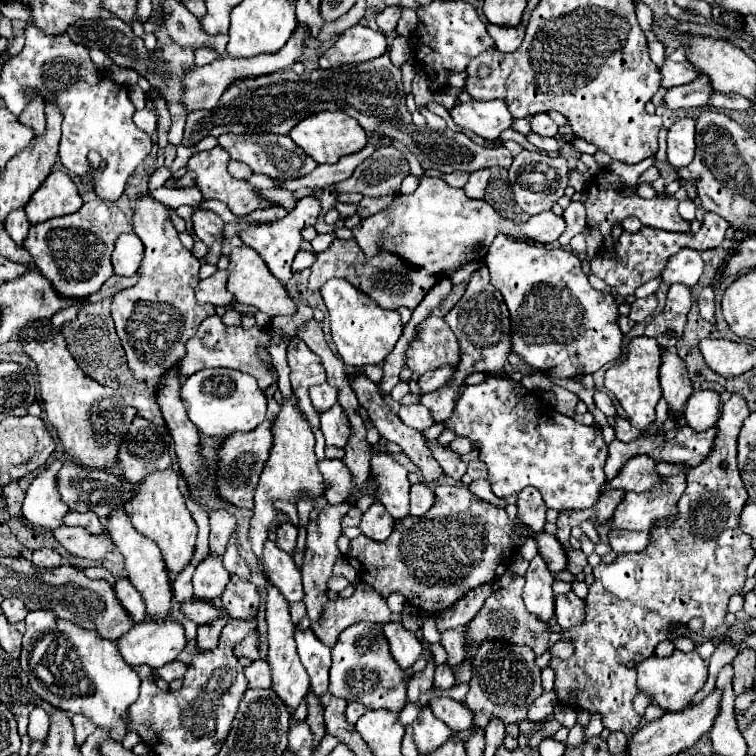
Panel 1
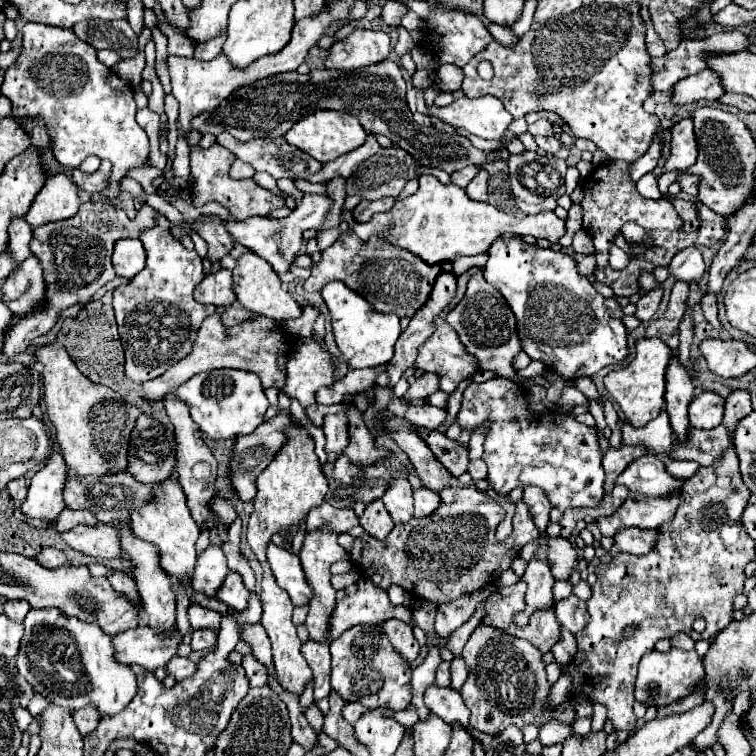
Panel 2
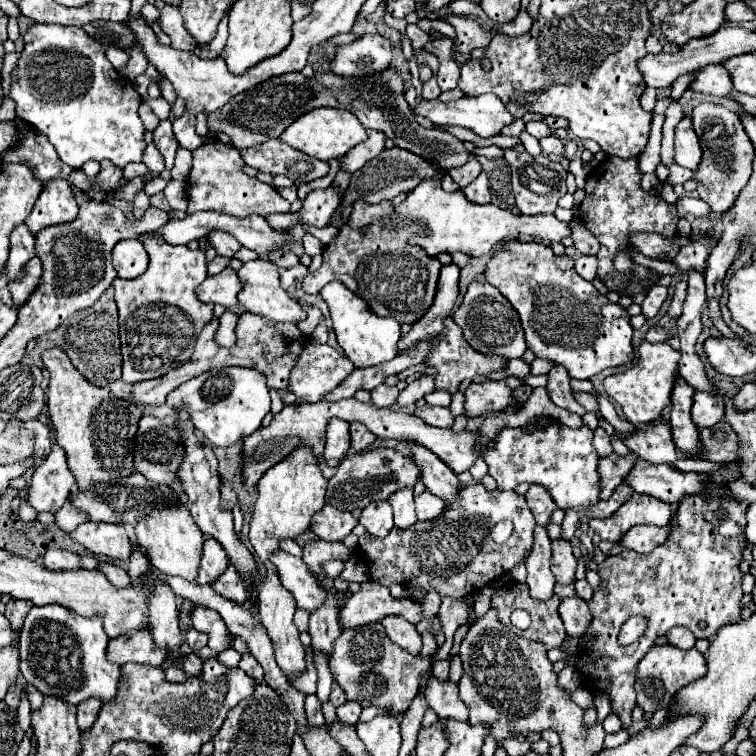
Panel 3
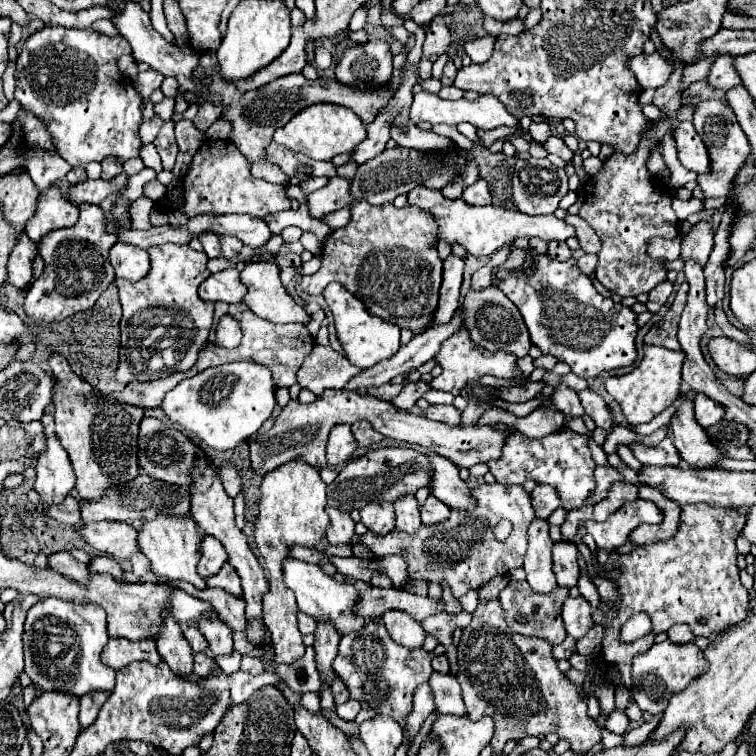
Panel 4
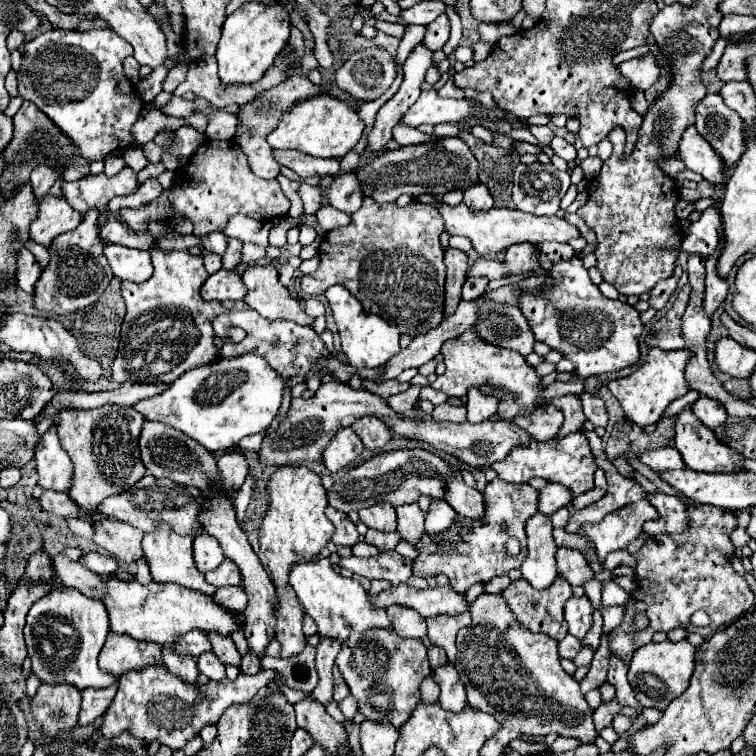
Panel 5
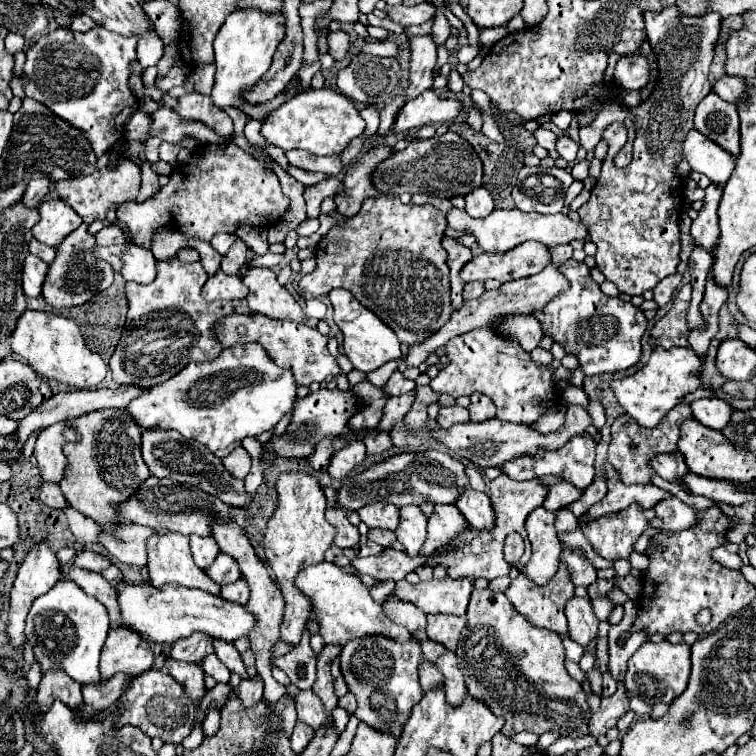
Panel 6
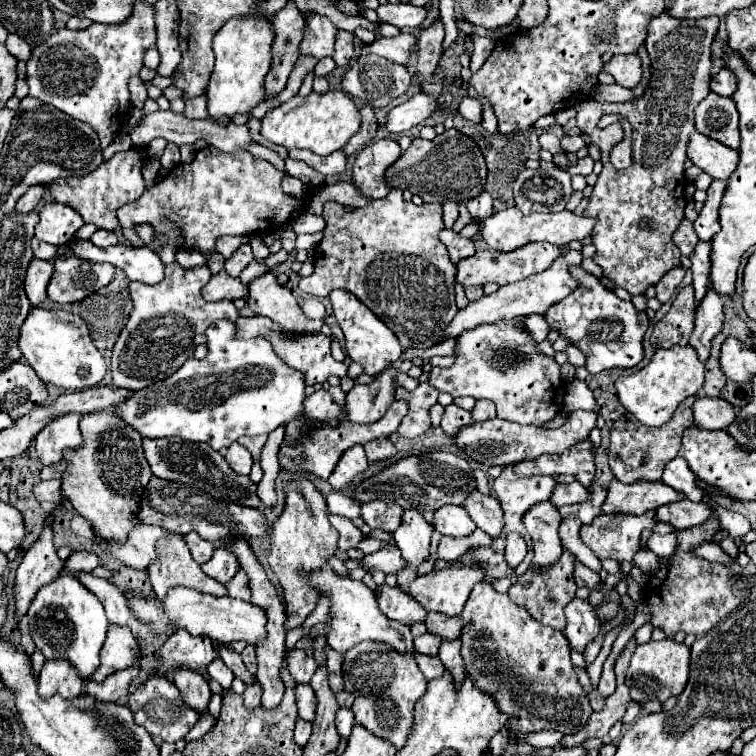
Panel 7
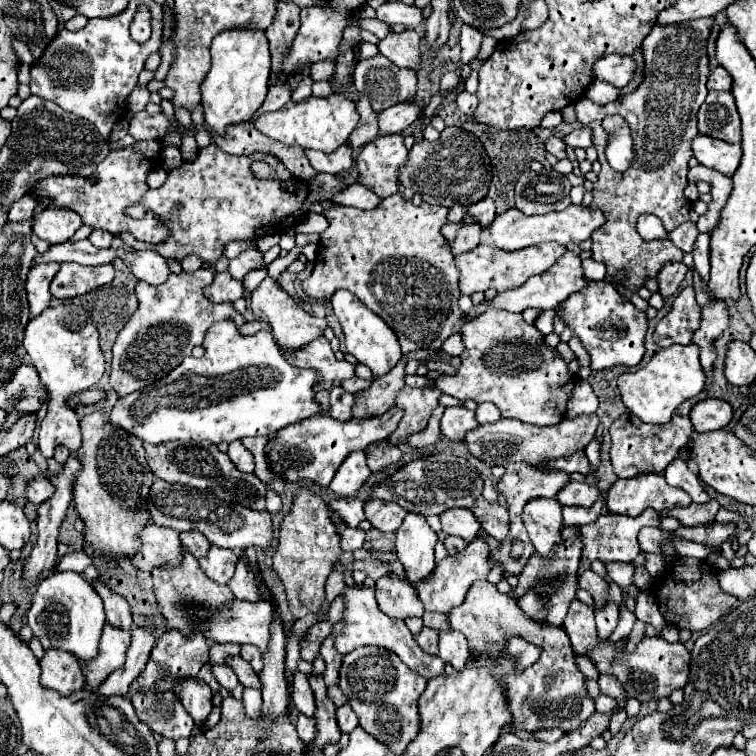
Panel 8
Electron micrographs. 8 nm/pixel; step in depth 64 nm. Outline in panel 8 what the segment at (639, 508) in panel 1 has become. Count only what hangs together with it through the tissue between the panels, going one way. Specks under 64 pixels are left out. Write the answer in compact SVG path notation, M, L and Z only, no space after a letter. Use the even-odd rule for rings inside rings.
M652 508L644 510L642 516L622 516L622 514L602 514L600 520L586 524L584 528L580 528L582 534L582 542L584 542L584 550L582 550L582 560L580 560L580 572L590 568L592 560L602 560L602 562L610 562L610 560L618 560L618 562L632 562L642 550L638 544L638 532L644 526L658 526L660 524L660 514L652 512Z

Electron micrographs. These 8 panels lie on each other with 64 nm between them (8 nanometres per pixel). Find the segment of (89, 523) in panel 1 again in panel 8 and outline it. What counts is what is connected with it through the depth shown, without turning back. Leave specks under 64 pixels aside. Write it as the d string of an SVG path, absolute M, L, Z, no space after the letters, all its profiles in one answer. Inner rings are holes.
M36 478L36 480L32 480L32 482L28 484L26 494L28 494L28 498L38 506L38 504L42 504L44 500L48 500L48 496L52 496L54 490L56 490L56 488L52 488L52 482L50 482L50 480L46 480L46 478Z

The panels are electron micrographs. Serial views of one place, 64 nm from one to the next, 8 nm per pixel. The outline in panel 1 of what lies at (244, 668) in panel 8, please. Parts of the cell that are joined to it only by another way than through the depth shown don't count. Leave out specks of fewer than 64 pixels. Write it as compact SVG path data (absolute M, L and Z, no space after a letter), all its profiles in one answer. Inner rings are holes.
M190 598L190 600L182 602L180 610L186 618L196 622L198 626L214 622L214 620L220 618L220 610L212 602L206 602L206 600L200 600L200 598Z

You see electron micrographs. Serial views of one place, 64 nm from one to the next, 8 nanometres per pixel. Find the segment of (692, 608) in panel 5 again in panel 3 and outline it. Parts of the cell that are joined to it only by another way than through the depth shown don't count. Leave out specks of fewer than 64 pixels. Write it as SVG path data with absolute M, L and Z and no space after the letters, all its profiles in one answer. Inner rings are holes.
M718 468L712 472L706 472L708 480L708 492L704 496L684 496L680 500L678 510L672 518L672 532L668 534L668 540L660 546L656 546L650 554L634 554L632 550L622 550L618 556L608 556L600 566L598 566L598 576L600 576L600 586L594 590L592 600L588 602L590 612L592 612L592 624L588 626L586 636L580 640L586 640L586 650L578 654L578 674L582 680L582 688L590 692L604 692L610 696L612 702L612 712L618 714L622 728L628 728L632 724L632 708L636 706L636 694L634 694L634 678L636 678L636 664L642 660L642 656L654 646L654 640L658 636L666 636L670 628L674 626L684 626L688 628L696 638L710 638L714 636L722 626L734 624L740 620L742 612L742 572L740 572L740 562L742 550L748 548L748 540L744 536L744 524L746 524L746 508L744 500L732 500L728 496L728 490L724 484L728 480L740 478L738 470L732 468ZM606 584L606 586L604 586ZM630 616L642 616L648 620L646 632L632 644L622 646L618 644L618 632L622 624ZM706 620L706 628L700 630L698 622Z

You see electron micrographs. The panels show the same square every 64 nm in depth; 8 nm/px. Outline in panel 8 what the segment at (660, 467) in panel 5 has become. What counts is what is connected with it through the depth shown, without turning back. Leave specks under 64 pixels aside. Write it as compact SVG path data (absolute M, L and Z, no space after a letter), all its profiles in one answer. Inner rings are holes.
M680 458L672 460L672 464L668 464L668 468L664 470L664 480L670 486L682 488L692 498L692 502L696 502L696 504L704 504L704 502L710 500L710 496L706 494L706 490L700 486L698 476Z

